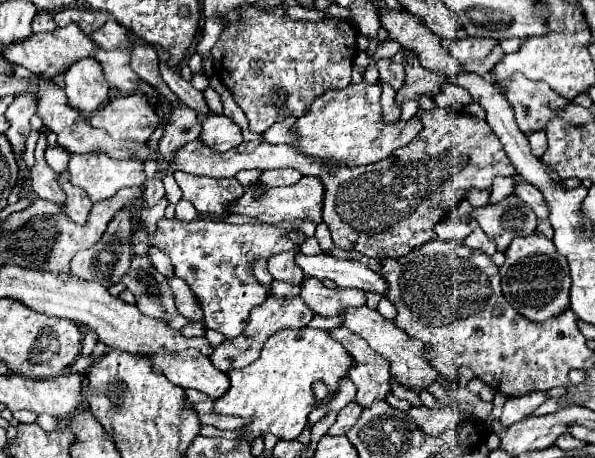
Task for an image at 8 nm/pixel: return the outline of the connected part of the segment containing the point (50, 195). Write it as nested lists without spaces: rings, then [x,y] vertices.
[[[40,134],[38,144],[36,144],[36,164],[30,170],[30,178],[32,178],[32,190],[42,198],[42,200],[50,200],[58,206],[64,206],[64,192],[58,184],[58,174],[46,164],[44,160],[44,150],[46,150],[46,134]]]

